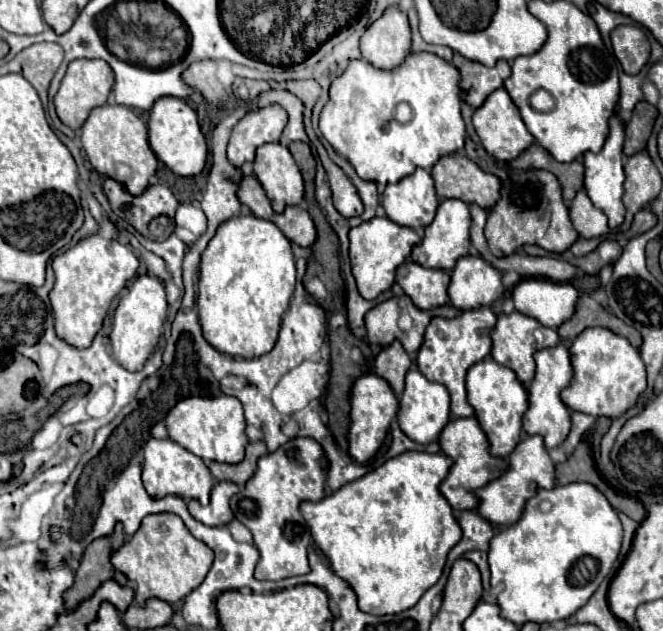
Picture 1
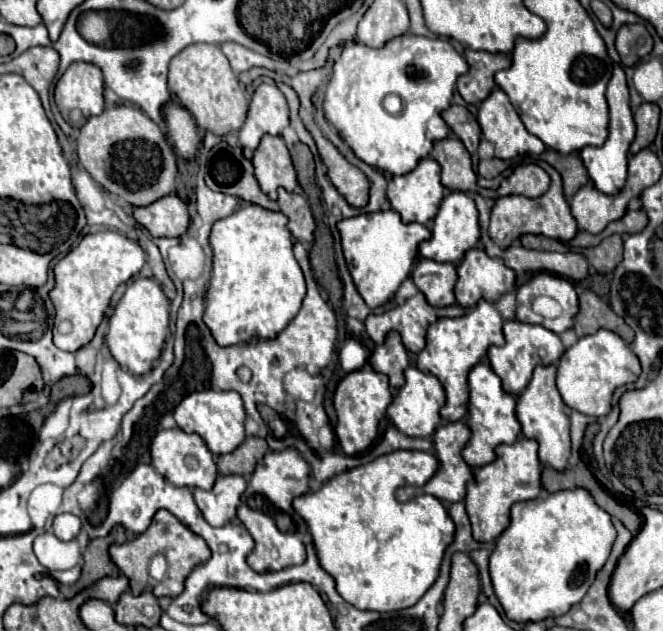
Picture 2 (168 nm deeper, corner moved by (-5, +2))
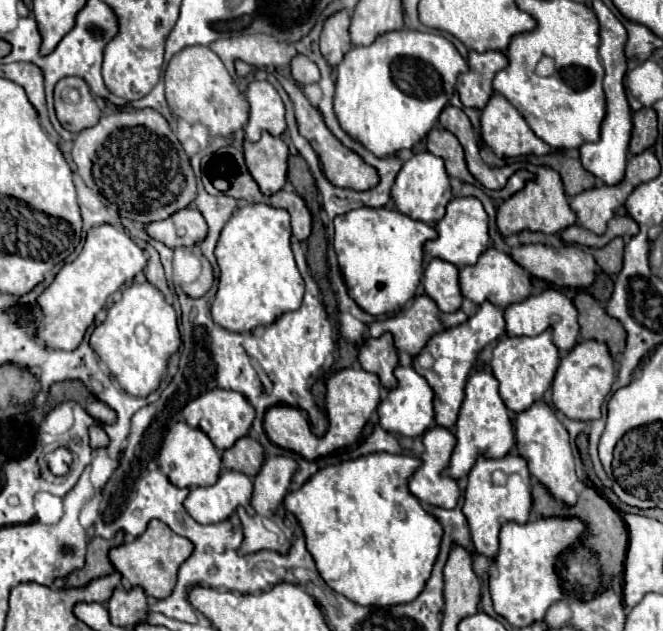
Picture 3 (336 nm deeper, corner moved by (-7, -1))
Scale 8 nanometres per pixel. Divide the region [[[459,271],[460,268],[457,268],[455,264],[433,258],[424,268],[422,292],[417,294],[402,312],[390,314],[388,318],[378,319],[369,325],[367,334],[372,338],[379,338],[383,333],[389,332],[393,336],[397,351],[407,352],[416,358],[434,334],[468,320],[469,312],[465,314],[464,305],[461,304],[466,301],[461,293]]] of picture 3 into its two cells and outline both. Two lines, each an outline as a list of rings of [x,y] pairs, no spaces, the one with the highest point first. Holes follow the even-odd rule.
[[[433,258],[429,265],[424,268],[421,290],[437,304],[441,312],[457,312],[464,308],[464,296],[461,293],[459,283],[459,271],[455,264]]]
[[[421,292],[412,299],[409,306],[402,310],[402,312],[390,314],[388,318],[378,319],[369,325],[367,334],[372,338],[379,338],[383,333],[389,332],[393,336],[397,351],[407,352],[416,358],[418,354],[424,350],[427,341],[429,341],[434,334],[461,324],[463,321],[467,321],[469,312],[465,314],[465,311],[465,308],[462,308],[452,313],[441,312],[432,298],[429,297],[427,293]]]

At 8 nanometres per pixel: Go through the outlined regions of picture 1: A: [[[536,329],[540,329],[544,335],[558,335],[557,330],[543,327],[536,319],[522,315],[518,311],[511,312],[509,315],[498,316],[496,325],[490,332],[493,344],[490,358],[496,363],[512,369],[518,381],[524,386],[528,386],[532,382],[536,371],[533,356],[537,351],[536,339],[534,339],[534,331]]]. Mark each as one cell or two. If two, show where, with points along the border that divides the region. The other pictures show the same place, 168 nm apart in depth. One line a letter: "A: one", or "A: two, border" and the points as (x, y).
A: one

